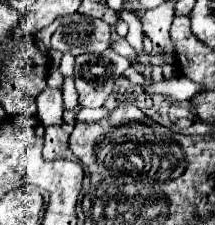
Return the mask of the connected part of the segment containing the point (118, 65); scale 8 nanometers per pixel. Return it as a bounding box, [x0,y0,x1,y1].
[75,49,131,107]

